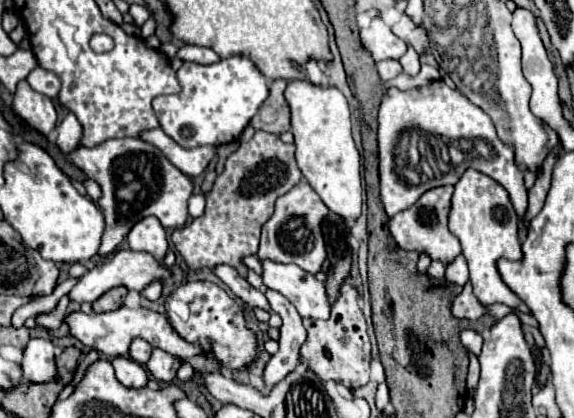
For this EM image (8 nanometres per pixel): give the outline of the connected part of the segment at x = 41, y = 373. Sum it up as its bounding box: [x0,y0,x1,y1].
[20,338,54,382]

